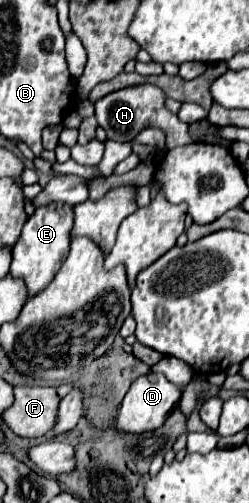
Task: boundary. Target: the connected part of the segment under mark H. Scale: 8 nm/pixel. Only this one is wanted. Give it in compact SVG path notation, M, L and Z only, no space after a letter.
M134 86L134 88L118 90L118 92L112 92L112 94L104 96L104 98L100 98L94 104L94 108L96 108L96 118L98 118L100 128L104 128L108 140L114 140L114 142L134 142L136 136L142 130L146 130L146 128L160 128L160 130L166 132L168 148L176 148L176 146L198 142L217 144L225 148L229 147L224 142L190 136L188 124L182 124L176 114L172 114L170 110L166 110L164 102L166 102L166 94L160 88L156 88L156 86Z

